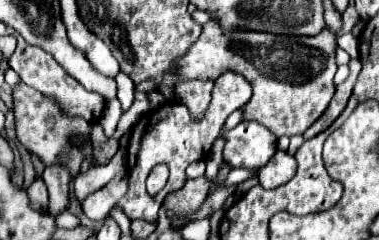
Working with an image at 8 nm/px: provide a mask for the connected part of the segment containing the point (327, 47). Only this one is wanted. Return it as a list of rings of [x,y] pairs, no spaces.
[[[207,21],[195,45],[191,45],[183,57],[175,59],[173,71],[163,77],[159,85],[159,93],[171,101],[177,79],[205,81],[211,77],[211,81],[215,81],[219,75],[235,71],[253,87],[253,97],[243,107],[245,121],[265,125],[275,137],[303,135],[305,129],[309,129],[323,115],[335,95],[335,47],[335,33],[331,33],[329,27],[313,37],[289,37],[251,31],[221,33],[215,21]]]

